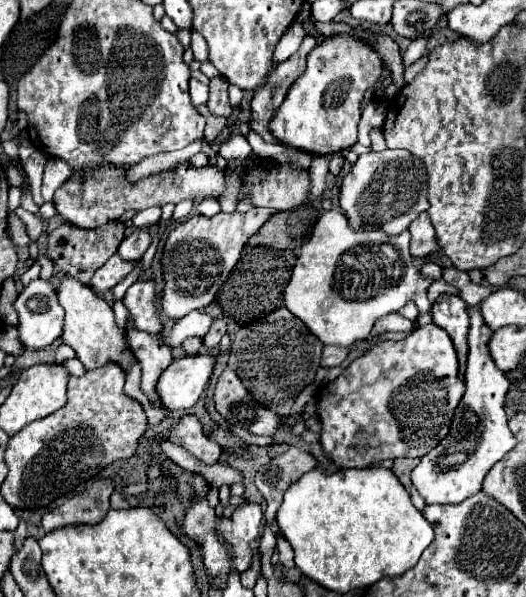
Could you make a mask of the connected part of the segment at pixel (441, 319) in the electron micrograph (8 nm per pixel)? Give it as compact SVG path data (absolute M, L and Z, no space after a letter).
M453 294L439 296L431 306L431 320L433 324L441 326L445 332L451 334L451 340L457 350L459 358L459 374L465 374L467 364L467 350L469 350L469 310L467 304Z

